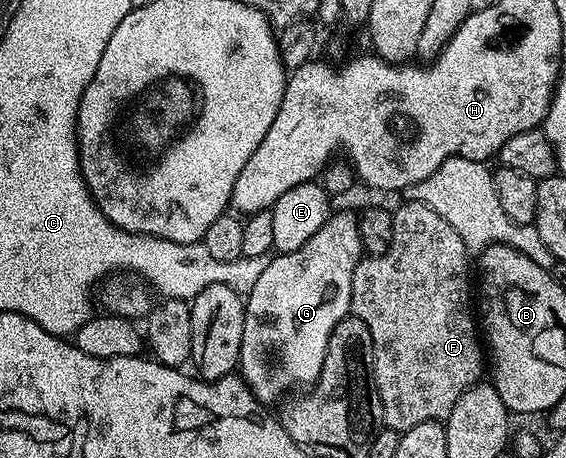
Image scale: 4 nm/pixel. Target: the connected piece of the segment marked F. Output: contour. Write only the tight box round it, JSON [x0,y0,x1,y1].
[350,200,484,432]

